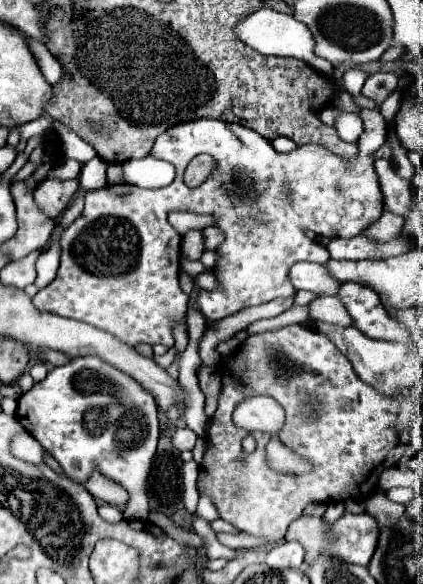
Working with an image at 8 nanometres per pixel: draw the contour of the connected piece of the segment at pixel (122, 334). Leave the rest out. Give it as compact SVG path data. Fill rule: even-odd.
M361 109L363 133L357 141L359 153L353 159L343 159L329 153L325 147L309 143L295 147L289 153L277 153L273 145L263 139L257 131L243 127L239 123L227 123L219 119L193 119L179 123L161 133L151 149L151 157L163 159L177 169L177 177L171 185L161 189L139 189L133 185L109 185L85 195L83 213L63 231L61 235L61 265L53 283L33 297L33 305L39 311L55 313L61 317L77 319L103 329L127 345L137 343L165 345L173 347L173 327L185 319L187 295L179 287L181 273L181 237L169 225L167 215L171 211L191 211L215 217L215 227L225 235L221 247L215 249L219 255L215 277L219 287L213 291L201 289L197 295L199 309L207 321L219 321L245 307L261 305L277 297L291 297L295 293L291 281L287 279L289 267L298 261L325 264L330 255L325 246L319 245L305 235L304 229L314 231L323 237L355 237L369 223L377 221L383 213L383 195L375 175L374 153L387 141L387 123L379 109ZM201 153L215 159L213 173L195 189L183 183L183 173L189 161ZM285 225L301 225L301 229L285 229Z

